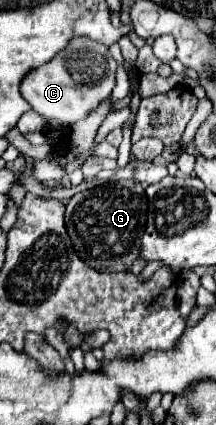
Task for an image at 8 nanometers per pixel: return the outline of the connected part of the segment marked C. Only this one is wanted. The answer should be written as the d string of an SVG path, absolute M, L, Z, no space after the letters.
M75 36L65 50L61 50L47 64L33 68L21 80L21 94L45 120L75 124L111 94L115 86L115 70L117 62L105 44L93 42L85 36Z

